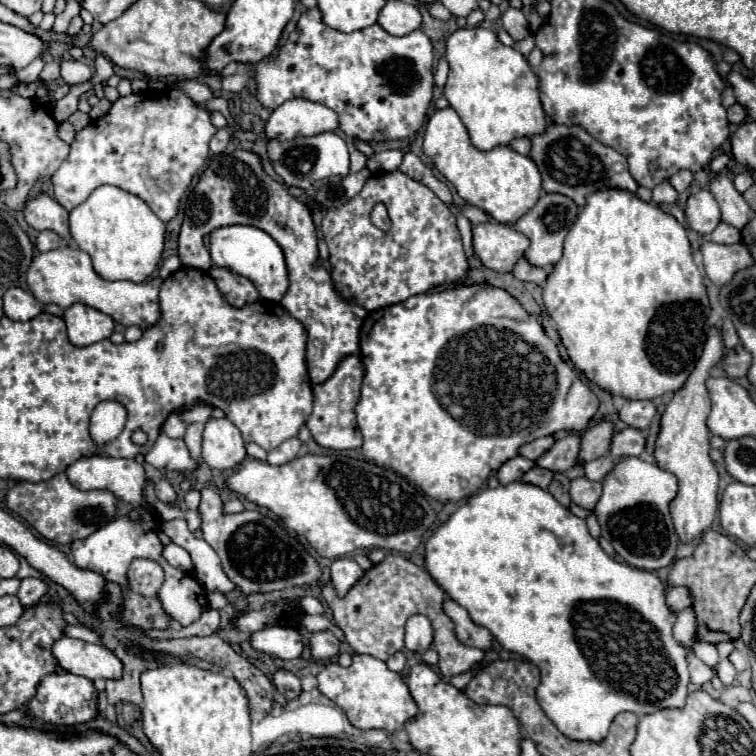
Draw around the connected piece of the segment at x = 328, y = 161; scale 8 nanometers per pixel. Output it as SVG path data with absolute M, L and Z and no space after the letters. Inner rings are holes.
M324 132L318 136L310 138L296 138L290 142L280 142L280 140L268 140L268 154L272 160L272 166L276 174L284 180L286 186L296 186L302 188L312 200L316 198L318 192L318 180L326 180L330 176L348 176L348 166L350 166L350 156L348 156L348 146L338 136L336 132Z

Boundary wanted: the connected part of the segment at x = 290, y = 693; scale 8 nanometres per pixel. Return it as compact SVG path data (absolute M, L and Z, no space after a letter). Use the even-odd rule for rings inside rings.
M278 670L274 674L274 686L276 690L286 698L286 700L292 700L292 698L298 698L302 688L300 688L300 678L292 672L286 672L286 670Z

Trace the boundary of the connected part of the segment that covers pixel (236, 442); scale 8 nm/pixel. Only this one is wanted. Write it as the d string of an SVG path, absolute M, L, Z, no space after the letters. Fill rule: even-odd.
M208 418L202 434L202 460L216 470L236 468L246 458L240 430L228 418Z

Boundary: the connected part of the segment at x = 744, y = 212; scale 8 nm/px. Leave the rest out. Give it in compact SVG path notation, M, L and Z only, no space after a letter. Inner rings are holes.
M724 174L714 176L712 182L710 182L710 192L718 200L718 206L720 206L720 212L722 212L722 222L742 230L748 224L752 210L744 202L742 194L734 188L732 180Z

